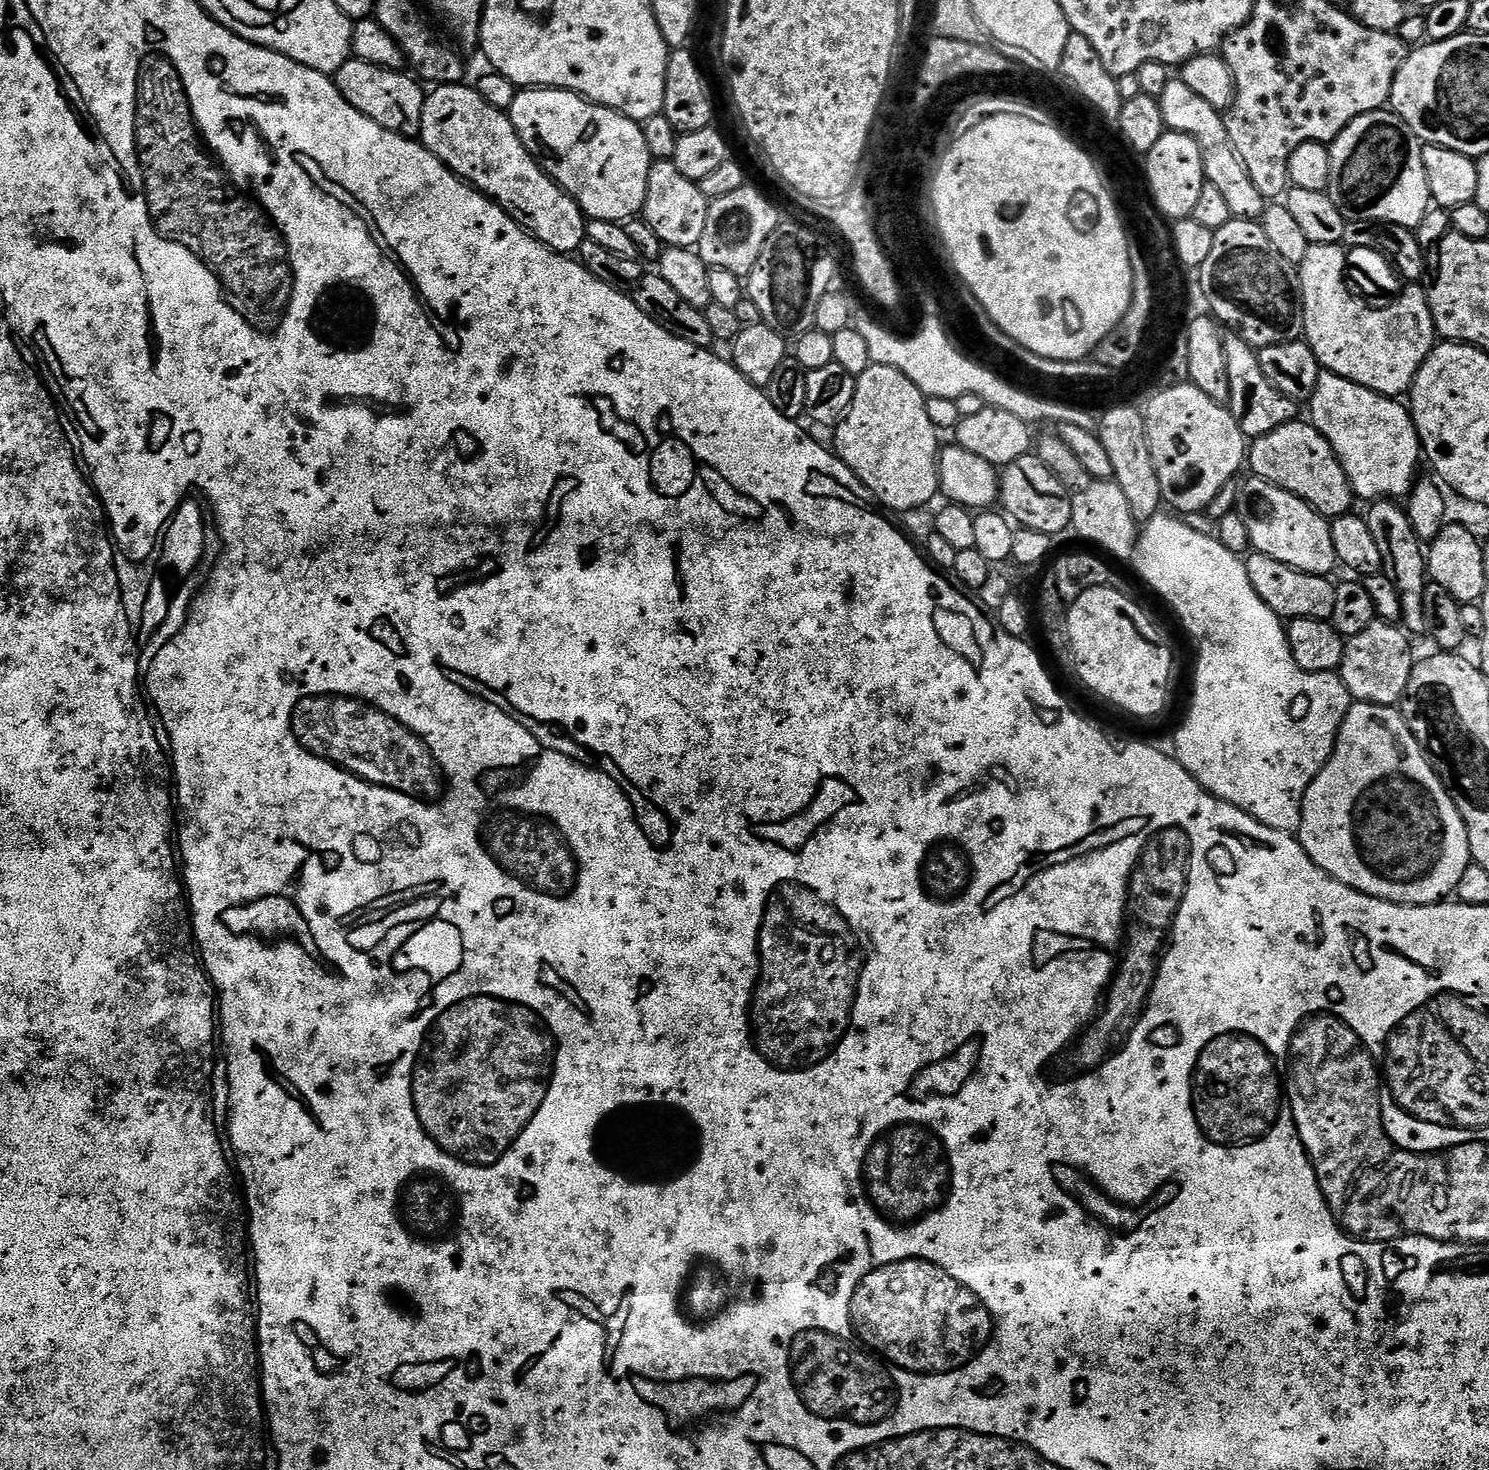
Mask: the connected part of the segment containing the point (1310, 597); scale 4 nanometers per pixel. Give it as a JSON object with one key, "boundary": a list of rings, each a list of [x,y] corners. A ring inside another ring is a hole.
{"boundary":[[[1253,551],[1244,560],[1244,565],[1246,574],[1250,574],[1250,586],[1254,586],[1258,598],[1262,598],[1262,602],[1266,602],[1266,606],[1270,606],[1274,614],[1278,614],[1288,622],[1302,618],[1331,621],[1334,614],[1336,584],[1328,576],[1315,576],[1297,568],[1291,568],[1257,551]]]}

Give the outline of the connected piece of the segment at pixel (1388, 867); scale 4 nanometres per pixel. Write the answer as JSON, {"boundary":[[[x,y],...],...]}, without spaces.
{"boundary":[[[1353,703],[1336,736],[1336,745],[1331,758],[1306,790],[1302,802],[1298,839],[1306,854],[1319,868],[1329,872],[1335,880],[1340,880],[1346,886],[1364,892],[1367,896],[1389,900],[1395,904],[1439,904],[1447,901],[1455,893],[1458,881],[1462,879],[1462,874],[1466,874],[1468,865],[1472,863],[1472,855],[1462,814],[1458,814],[1458,806],[1454,806],[1450,794],[1444,788],[1444,783],[1440,781],[1439,771],[1424,757],[1424,752],[1416,739],[1418,739],[1417,733],[1412,732],[1410,726],[1404,721],[1403,711],[1395,707],[1387,708],[1381,704]]]}

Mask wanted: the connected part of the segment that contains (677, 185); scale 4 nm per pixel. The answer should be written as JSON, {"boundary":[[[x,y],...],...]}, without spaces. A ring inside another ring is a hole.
{"boundary":[[[661,160],[653,163],[650,170],[642,219],[667,247],[695,249],[706,230],[709,203],[697,181],[686,178],[672,160]]]}

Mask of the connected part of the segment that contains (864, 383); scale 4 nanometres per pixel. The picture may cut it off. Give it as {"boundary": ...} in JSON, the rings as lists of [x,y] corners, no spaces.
{"boundary":[[[872,363],[862,375],[856,377],[854,402],[843,420],[835,425],[835,432],[834,451],[836,455],[889,513],[912,512],[915,508],[924,508],[935,496],[938,496],[941,437],[936,431],[934,422],[930,422],[930,417],[926,414],[924,393],[918,390],[918,386],[914,386],[914,382],[910,382],[910,378],[906,378],[906,374],[890,366]]]}

